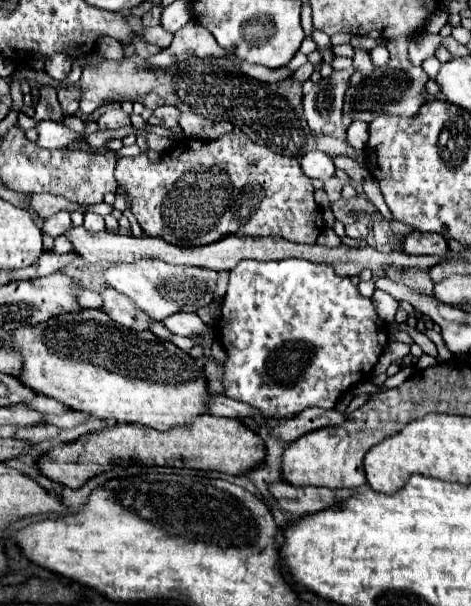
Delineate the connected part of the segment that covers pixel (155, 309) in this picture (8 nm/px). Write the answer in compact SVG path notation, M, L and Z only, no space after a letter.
M140 259L134 263L114 263L104 271L106 285L124 293L138 305L140 311L148 313L148 317L162 321L164 317L178 311L196 311L206 307L212 301L212 293L216 289L218 273L212 269L186 267L186 265L168 265L156 259Z

